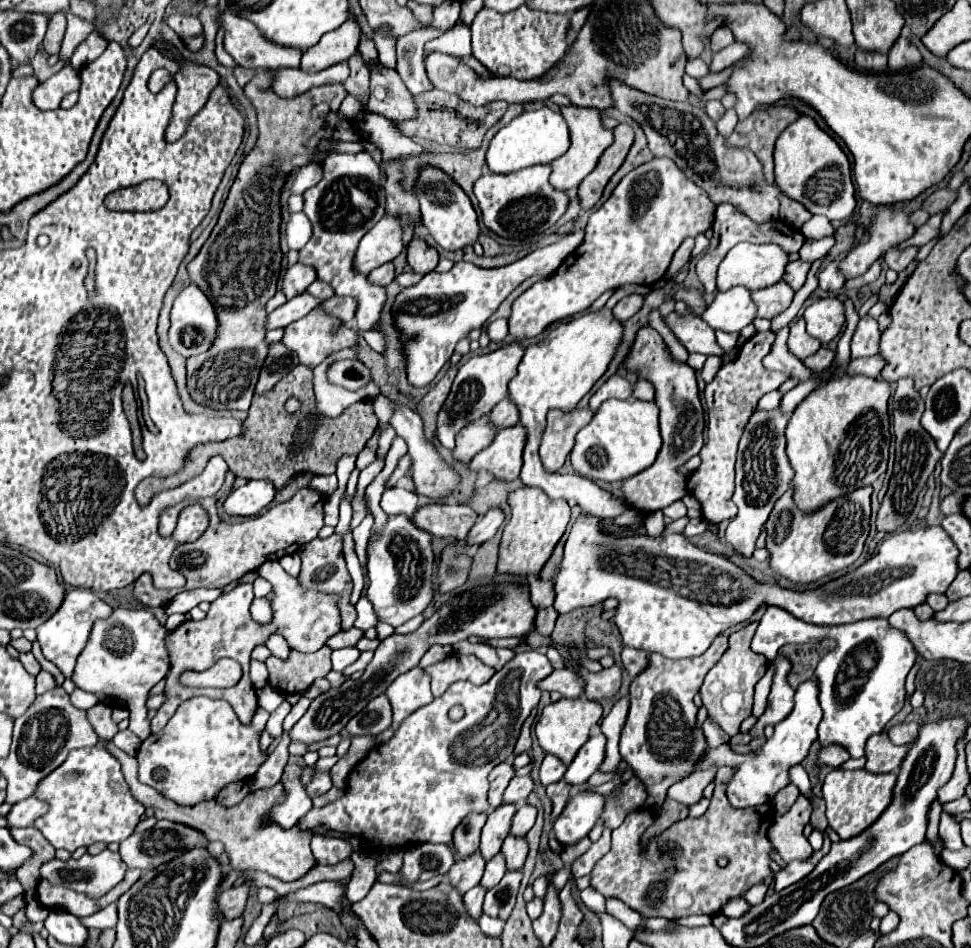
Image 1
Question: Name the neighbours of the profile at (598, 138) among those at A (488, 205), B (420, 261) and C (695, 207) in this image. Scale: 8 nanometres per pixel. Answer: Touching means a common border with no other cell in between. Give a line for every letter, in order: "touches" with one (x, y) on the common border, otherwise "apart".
A: touches (551, 182)
B: apart
C: apart

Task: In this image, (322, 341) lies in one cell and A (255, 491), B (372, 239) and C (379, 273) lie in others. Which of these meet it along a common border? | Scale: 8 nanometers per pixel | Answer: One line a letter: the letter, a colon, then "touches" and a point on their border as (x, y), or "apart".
A: apart
B: apart
C: apart

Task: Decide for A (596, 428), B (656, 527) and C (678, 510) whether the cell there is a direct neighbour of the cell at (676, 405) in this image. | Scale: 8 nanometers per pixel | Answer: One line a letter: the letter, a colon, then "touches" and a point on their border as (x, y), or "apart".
A: touches (659, 448)
B: touches (653, 512)
C: touches (671, 503)

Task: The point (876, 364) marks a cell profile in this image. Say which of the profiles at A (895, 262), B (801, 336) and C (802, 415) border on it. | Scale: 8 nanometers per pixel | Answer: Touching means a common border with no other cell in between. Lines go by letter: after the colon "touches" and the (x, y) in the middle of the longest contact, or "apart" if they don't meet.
A: apart
B: apart
C: touches (862, 374)

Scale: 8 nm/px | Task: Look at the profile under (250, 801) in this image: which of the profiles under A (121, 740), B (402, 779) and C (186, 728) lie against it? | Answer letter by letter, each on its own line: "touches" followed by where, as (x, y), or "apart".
A: touches (122, 749)
B: touches (305, 830)
C: touches (164, 795)

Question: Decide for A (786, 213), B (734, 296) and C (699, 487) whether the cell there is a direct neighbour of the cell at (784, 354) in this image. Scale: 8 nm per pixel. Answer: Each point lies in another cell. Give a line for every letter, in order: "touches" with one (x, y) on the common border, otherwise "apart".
A: apart
B: apart
C: touches (771, 368)

